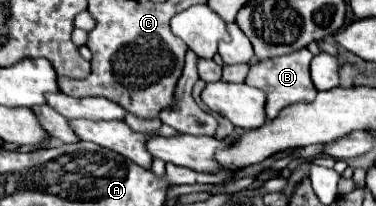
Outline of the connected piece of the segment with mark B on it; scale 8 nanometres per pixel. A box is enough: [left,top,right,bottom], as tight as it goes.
[246,49,316,121]

